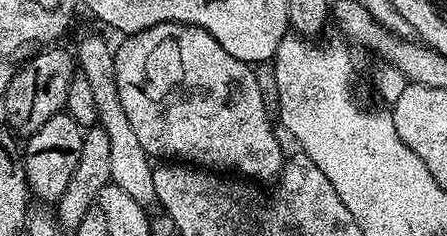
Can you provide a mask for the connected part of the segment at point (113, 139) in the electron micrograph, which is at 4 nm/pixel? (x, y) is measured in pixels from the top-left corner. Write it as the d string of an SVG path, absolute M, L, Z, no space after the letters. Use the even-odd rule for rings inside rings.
M85 36L77 44L75 51L75 64L80 75L87 78L91 91L95 97L95 110L97 111L97 124L107 134L111 145L111 182L119 186L135 202L146 206L156 201L155 182L153 181L153 168L151 157L145 153L139 137L135 134L135 126L127 122L127 110L123 110L123 102L119 102L119 88L115 82L115 52L101 36Z

